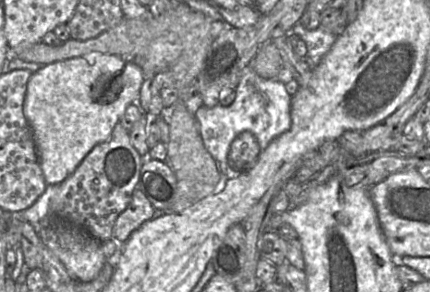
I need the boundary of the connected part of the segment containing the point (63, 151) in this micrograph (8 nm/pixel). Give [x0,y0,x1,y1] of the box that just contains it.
[24,53,144,185]

